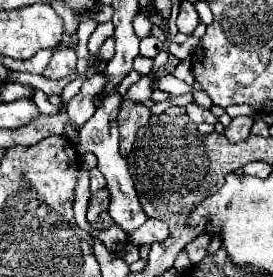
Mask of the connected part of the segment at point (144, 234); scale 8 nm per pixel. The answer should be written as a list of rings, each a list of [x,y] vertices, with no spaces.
[[[147,218],[147,222],[145,222],[145,224],[143,224],[131,238],[133,238],[133,242],[137,242],[137,246],[141,246],[141,244],[153,244],[153,242],[159,242],[159,240],[163,240],[167,234],[169,234],[169,226],[167,226],[167,222]]]

